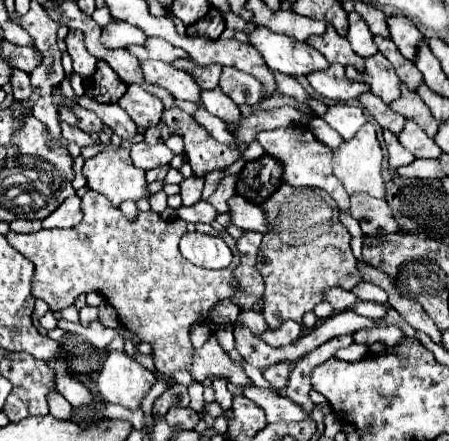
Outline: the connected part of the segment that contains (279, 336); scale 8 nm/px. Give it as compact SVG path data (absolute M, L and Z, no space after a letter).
M284 321L282 327L278 331L266 331L262 335L262 339L272 345L272 347L284 347L284 345L292 345L294 341L298 341L302 335L302 325L296 321Z

